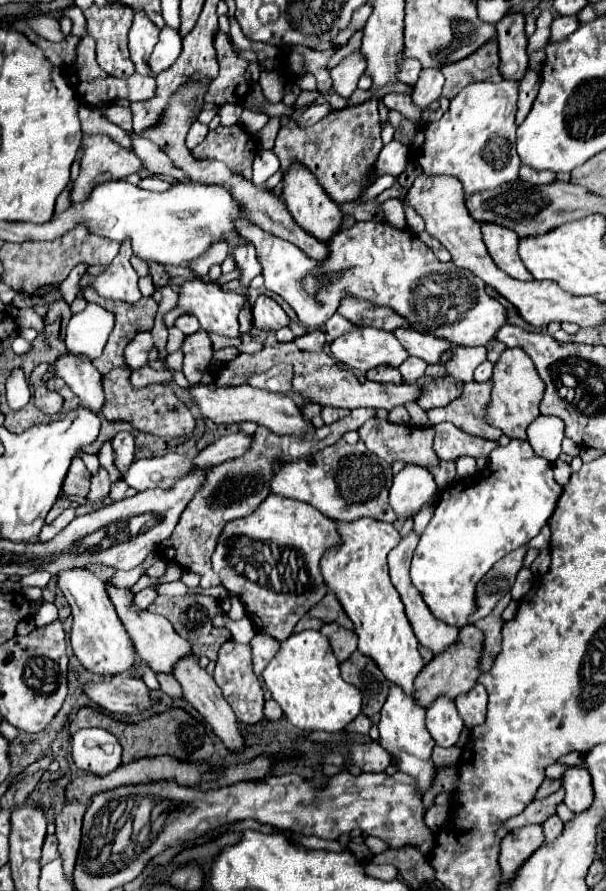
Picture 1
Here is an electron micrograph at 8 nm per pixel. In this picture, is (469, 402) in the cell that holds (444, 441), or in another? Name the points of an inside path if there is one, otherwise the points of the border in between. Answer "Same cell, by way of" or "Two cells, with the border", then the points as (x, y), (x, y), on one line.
Two cells, with the border (434, 425), (450, 422), (469, 434), (497, 441)

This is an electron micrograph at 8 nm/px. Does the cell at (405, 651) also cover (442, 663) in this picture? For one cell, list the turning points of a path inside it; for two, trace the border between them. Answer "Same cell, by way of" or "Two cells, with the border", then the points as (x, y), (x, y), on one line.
Two cells, with the border (416, 701), (414, 683), (419, 672), (426, 665)

